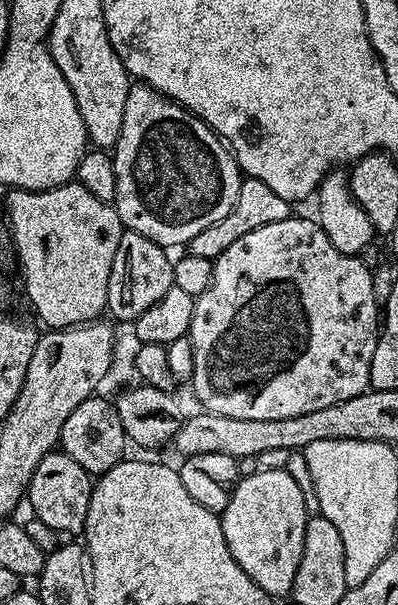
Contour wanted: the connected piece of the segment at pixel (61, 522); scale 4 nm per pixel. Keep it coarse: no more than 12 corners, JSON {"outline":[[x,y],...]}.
{"outline":[[60,449],[29,482],[43,525],[84,532],[94,480]]}

